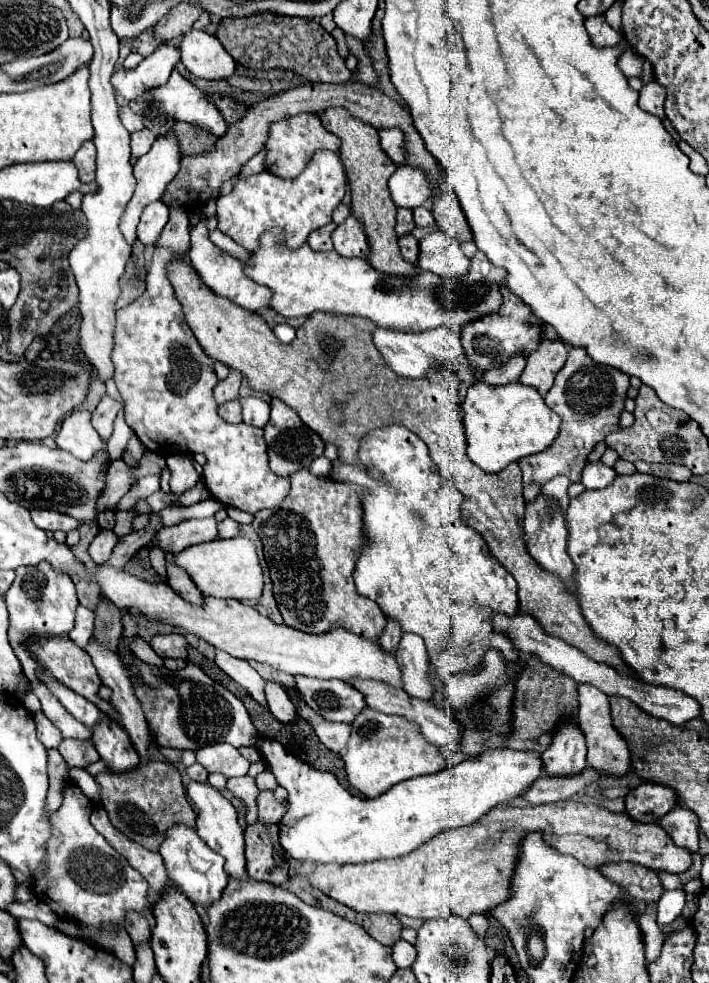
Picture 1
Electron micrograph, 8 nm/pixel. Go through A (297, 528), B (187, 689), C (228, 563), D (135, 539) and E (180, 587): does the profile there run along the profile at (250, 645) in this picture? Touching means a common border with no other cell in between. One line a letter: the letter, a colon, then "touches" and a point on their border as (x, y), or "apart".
A: touches (329, 631)
B: apart
C: touches (226, 598)
D: touches (113, 566)
E: touches (184, 598)

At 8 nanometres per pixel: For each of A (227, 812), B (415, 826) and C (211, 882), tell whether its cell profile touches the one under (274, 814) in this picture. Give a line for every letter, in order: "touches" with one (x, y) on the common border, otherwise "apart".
A: apart
B: touches (284, 814)
C: apart

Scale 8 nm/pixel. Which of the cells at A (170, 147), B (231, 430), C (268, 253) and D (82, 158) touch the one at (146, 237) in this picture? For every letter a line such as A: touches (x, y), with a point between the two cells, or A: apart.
A: touches (141, 215)
B: touches (164, 226)
C: apart
D: apart

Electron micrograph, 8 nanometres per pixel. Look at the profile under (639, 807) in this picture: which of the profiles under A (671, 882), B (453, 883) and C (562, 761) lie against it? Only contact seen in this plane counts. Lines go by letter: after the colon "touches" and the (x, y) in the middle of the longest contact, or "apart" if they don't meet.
A: apart
B: touches (638, 820)
C: apart

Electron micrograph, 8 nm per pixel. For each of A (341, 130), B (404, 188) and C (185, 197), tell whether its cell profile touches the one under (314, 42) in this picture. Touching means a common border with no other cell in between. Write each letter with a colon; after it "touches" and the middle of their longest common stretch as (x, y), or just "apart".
A: apart
B: apart
C: touches (329, 82)

